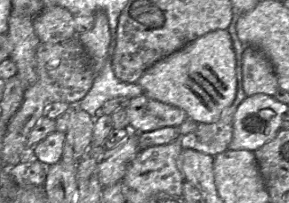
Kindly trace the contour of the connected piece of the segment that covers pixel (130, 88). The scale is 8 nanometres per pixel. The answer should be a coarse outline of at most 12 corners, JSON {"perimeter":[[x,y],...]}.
{"perimeter":[[112,57],[76,106],[95,119],[106,101],[143,90],[115,76]]}

